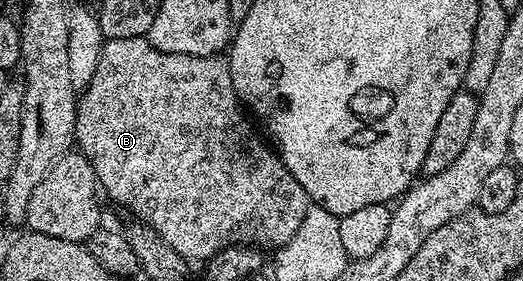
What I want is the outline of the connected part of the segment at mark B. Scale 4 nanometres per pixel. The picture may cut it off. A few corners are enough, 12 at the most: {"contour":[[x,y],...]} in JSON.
{"contour":[[107,40],[74,143],[183,259],[310,206],[227,66]]}

